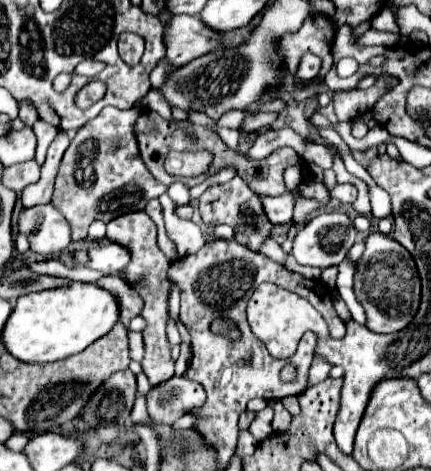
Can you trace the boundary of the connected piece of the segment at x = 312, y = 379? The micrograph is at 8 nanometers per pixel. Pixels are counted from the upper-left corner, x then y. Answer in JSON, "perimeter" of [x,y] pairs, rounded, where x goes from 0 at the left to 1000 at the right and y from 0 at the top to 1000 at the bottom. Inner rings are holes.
{"perimeter":[[[740,758],[726,762],[717,796],[712,796],[712,822],[726,822],[726,817],[745,813],[763,796],[763,783],[768,783],[768,775],[754,762],[740,762]]]}

